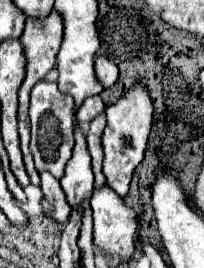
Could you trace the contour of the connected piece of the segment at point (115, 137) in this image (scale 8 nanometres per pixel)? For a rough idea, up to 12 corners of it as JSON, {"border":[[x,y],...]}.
{"border":[[142,81],[106,109],[104,175],[122,199],[144,157],[152,101]]}

